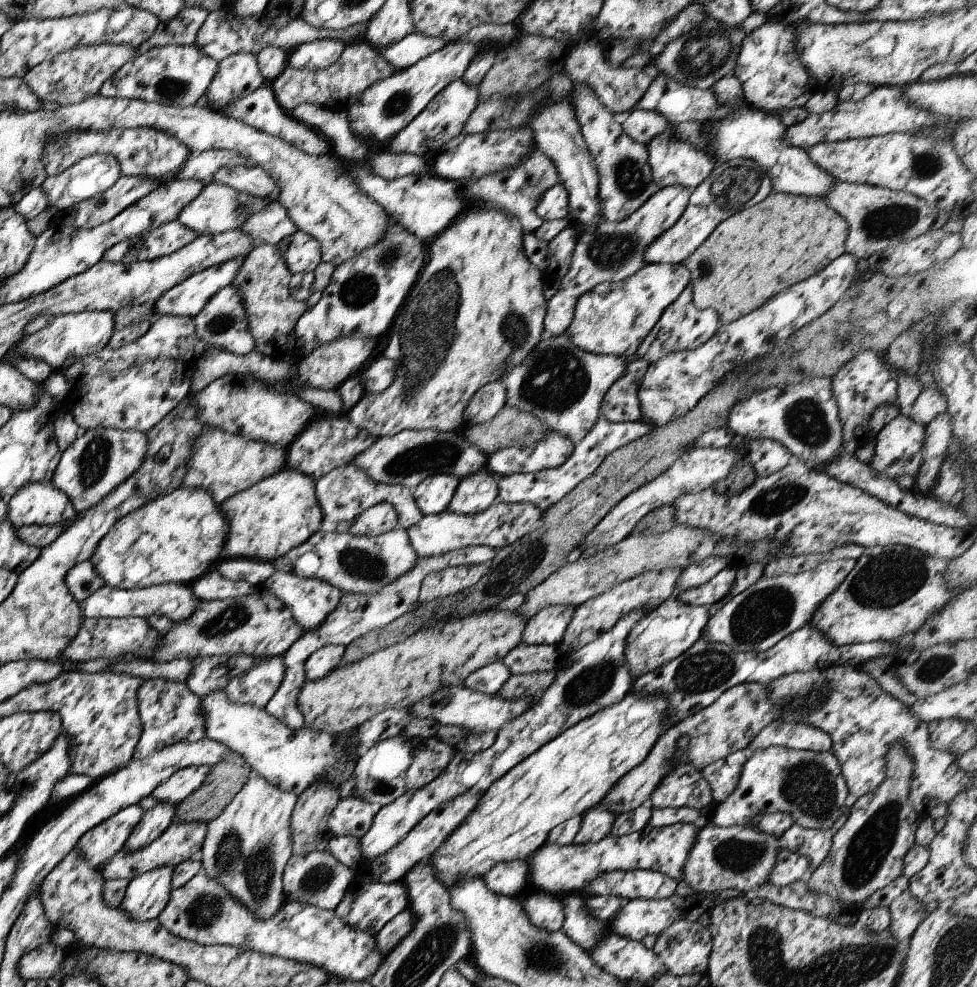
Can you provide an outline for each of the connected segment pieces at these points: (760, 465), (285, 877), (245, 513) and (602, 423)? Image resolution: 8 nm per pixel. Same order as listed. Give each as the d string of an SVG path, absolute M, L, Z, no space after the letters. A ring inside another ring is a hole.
M771 439L747 440L747 446L745 458L752 464L757 477L781 470L791 455L782 444Z
M312 850L306 855L291 855L282 870L282 894L285 902L308 904L332 911L351 884L353 870L339 862L330 852Z
M283 468L224 500L218 509L228 522L229 530L222 546L222 559L242 558L271 562L282 557L292 548L303 544L309 536L320 528L322 521L321 509L314 495L314 483L315 480L309 475Z
M599 417L591 430L584 434L583 438L574 442L573 452L559 466L543 469L536 473L496 476L497 498L507 504L528 502L543 512L547 507L561 500L561 497L565 496L578 482L587 478L604 459L604 456L615 451L616 448L629 444L636 438L647 434L650 430L651 426L643 422L612 423Z

